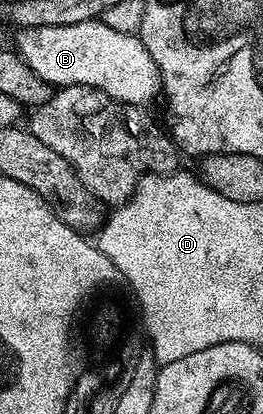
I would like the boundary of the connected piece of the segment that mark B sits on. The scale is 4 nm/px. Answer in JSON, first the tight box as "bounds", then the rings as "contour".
{"bounds":[19,18,161,106],"contour":[[[100,18],[96,20],[88,20],[87,22],[75,22],[75,26],[43,26],[42,28],[31,28],[24,33],[25,36],[21,40],[21,48],[19,47],[20,55],[31,66],[31,70],[35,70],[35,74],[39,74],[39,78],[43,78],[48,84],[54,86],[64,86],[67,84],[86,84],[92,88],[99,89],[100,92],[106,92],[113,100],[119,101],[121,104],[131,104],[134,106],[145,106],[145,103],[152,98],[153,95],[158,95],[161,88],[161,78],[158,73],[155,62],[151,58],[151,54],[147,54],[147,50],[143,46],[143,42],[137,36],[128,36],[127,34],[118,34],[117,31],[111,30],[111,26],[104,24]]]}

